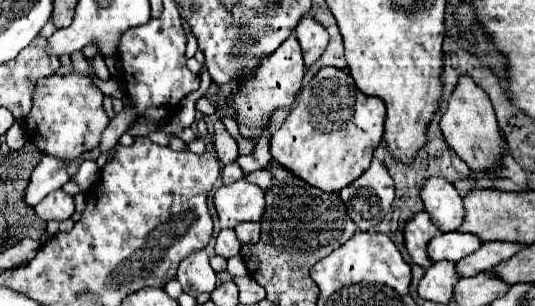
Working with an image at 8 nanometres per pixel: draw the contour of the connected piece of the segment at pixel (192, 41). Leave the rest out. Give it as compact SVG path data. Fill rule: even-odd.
M181 18L181 19L182 19L183 28L188 37L187 44L186 44L185 57L186 57L186 59L189 59L189 58L193 57L195 55L195 53L197 52L198 44L197 44L196 38L192 34L191 28L188 25L188 23L186 22L186 20L183 18Z

